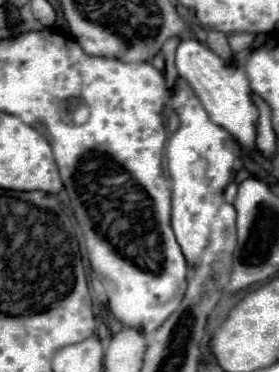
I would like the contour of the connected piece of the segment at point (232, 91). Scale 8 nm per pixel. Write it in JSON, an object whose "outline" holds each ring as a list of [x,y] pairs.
{"outline":[[[236,33],[236,35],[228,37],[230,47],[234,51],[234,59],[236,59],[234,65],[226,65],[218,55],[214,55],[198,39],[184,39],[184,41],[180,41],[180,45],[176,49],[178,75],[188,81],[188,85],[192,87],[196,97],[202,101],[210,119],[214,123],[218,123],[220,127],[224,127],[228,133],[232,133],[238,139],[238,143],[248,151],[254,149],[254,123],[258,119],[258,109],[250,99],[252,89],[248,85],[244,65],[250,55],[250,45],[252,45],[254,37],[256,35],[250,35],[250,33]]]}

